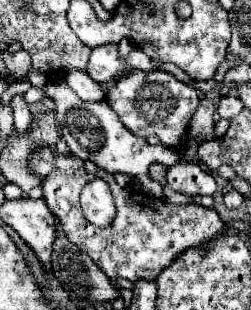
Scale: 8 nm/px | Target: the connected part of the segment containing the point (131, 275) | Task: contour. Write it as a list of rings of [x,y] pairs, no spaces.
[[[49,148],[37,150],[29,160],[29,168],[31,172],[41,176],[43,198],[51,212],[59,218],[69,242],[77,244],[77,248],[87,252],[87,256],[109,278],[127,278],[131,282],[139,278],[153,280],[183,250],[205,244],[207,240],[217,238],[225,230],[225,224],[213,208],[205,208],[199,204],[173,206],[163,198],[153,198],[135,188],[121,188],[113,178],[109,178],[107,182],[115,200],[117,214],[109,226],[99,228],[85,220],[79,204],[83,186],[91,182],[97,176],[97,172],[89,174],[83,170],[83,160],[77,160],[77,156],[59,156]]]

